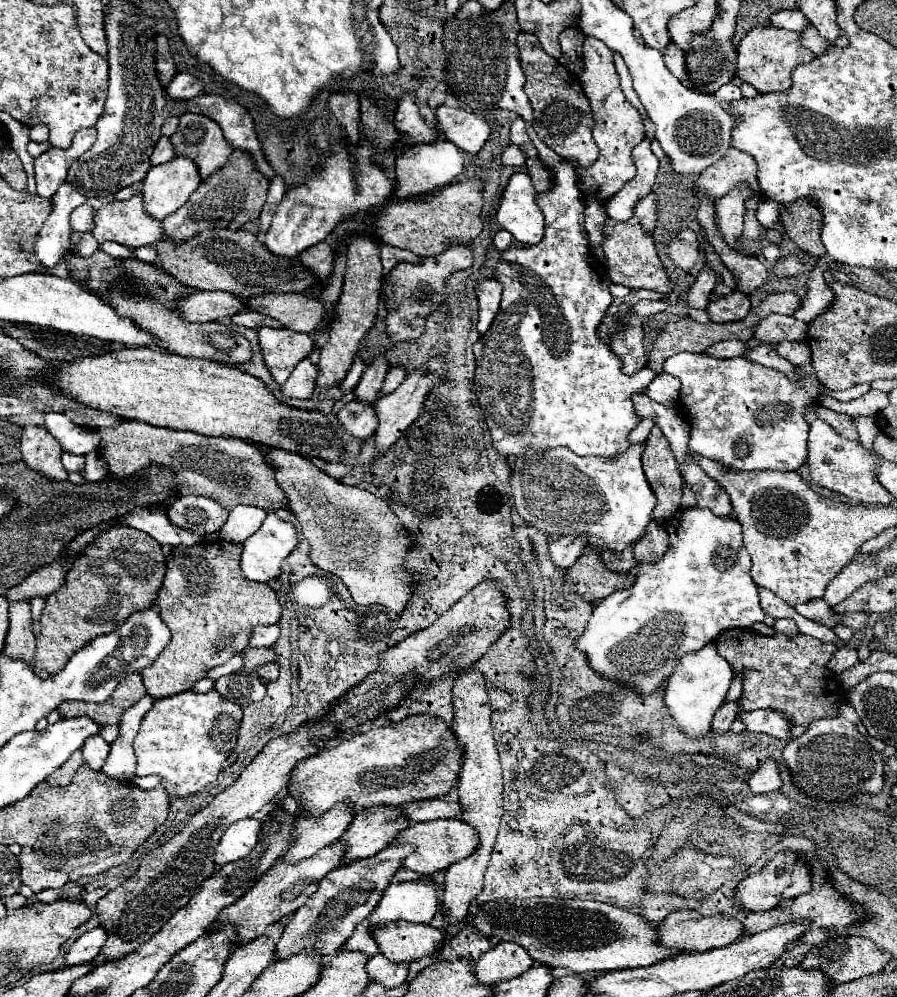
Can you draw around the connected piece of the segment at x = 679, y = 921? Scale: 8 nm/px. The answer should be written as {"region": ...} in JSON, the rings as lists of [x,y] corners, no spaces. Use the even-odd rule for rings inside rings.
{"region":[[[690,909],[670,913],[660,925],[656,925],[656,931],[658,931],[658,945],[664,945],[666,949],[686,951],[686,953],[694,953],[694,951],[704,953],[716,947],[730,945],[742,937],[742,925],[738,921],[730,921],[724,917],[702,917],[700,913]]]}

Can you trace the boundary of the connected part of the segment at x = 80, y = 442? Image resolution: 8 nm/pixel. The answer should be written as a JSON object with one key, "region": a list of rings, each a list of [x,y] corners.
{"region":[[[46,413],[44,421],[46,421],[48,433],[56,437],[56,441],[60,443],[60,447],[66,453],[88,455],[98,449],[100,437],[98,437],[96,429],[74,425],[68,417],[56,415],[56,413]]]}

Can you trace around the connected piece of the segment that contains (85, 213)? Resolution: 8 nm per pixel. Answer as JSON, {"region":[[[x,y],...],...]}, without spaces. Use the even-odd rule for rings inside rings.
{"region":[[[90,205],[76,207],[70,215],[70,231],[74,231],[74,233],[76,231],[84,231],[84,233],[92,231],[92,213],[94,213],[94,209]]]}

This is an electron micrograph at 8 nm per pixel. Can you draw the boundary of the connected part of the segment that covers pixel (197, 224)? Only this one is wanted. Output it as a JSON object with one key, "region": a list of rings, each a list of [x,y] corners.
{"region":[[[234,151],[228,159],[228,163],[208,177],[206,181],[200,183],[200,187],[192,193],[192,197],[170,217],[162,221],[162,239],[174,241],[174,243],[184,243],[190,237],[208,231],[208,229],[240,229],[244,223],[258,219],[262,205],[266,201],[266,191],[268,191],[268,181],[254,169],[254,161],[246,157],[242,151]]]}

